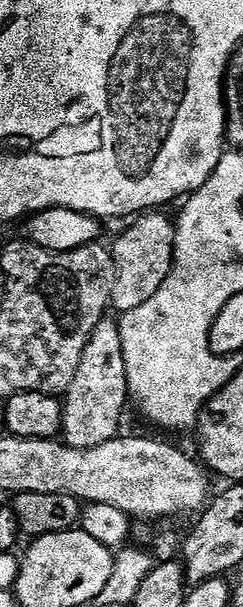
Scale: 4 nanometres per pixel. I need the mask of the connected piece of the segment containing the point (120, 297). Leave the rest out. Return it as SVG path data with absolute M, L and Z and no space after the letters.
M143 213L115 243L112 243L114 264L116 265L116 285L112 285L110 298L113 310L125 313L140 309L144 301L156 297L156 289L164 285L168 273L174 267L174 232L176 223L166 213Z

